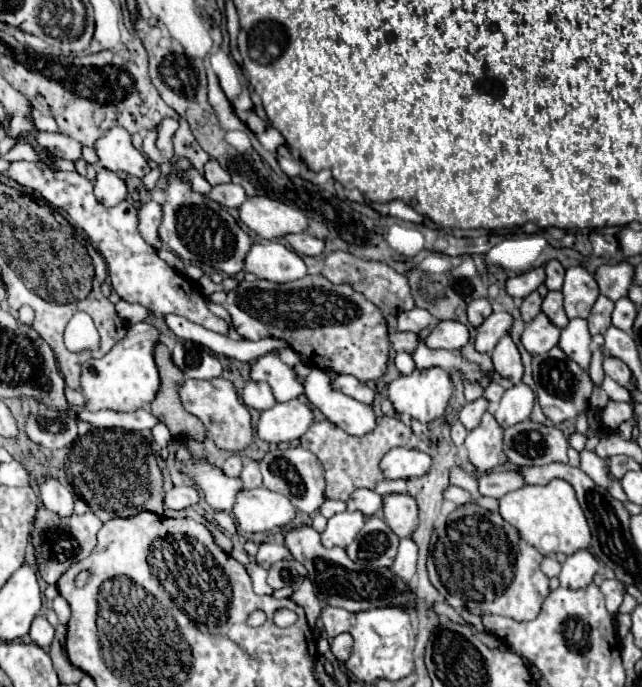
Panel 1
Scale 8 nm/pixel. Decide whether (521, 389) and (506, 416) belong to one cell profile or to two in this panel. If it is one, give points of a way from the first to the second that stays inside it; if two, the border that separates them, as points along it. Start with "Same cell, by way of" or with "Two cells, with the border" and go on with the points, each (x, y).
Same cell, by way of (508, 402)

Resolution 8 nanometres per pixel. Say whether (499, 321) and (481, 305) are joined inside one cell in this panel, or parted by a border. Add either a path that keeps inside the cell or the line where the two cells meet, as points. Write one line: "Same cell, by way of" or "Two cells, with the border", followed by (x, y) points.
Two cells, with the border (474, 329), (478, 329), (478, 326), (481, 326), (484, 320), (490, 314), (493, 314), (495, 309)

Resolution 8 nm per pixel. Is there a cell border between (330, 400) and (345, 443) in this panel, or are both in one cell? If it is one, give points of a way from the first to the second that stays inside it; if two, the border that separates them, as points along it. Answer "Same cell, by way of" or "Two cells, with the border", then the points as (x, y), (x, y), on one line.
Two cells, with the border (326, 419), (342, 428), (344, 432), (355, 437), (362, 437), (373, 433), (377, 429), (377, 416)

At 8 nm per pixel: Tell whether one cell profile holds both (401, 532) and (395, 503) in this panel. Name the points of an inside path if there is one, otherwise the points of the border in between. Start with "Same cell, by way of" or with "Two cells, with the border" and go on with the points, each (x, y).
Same cell, by way of (401, 518)

